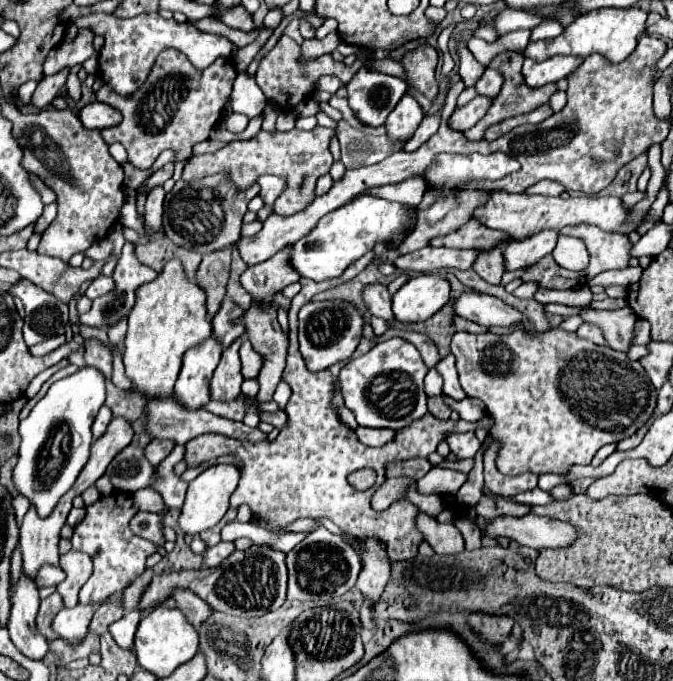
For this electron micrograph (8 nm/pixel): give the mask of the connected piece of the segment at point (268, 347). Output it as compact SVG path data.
M252 303L250 309L236 321L238 325L242 325L246 329L246 337L252 341L252 347L264 357L264 365L260 369L258 381L260 381L260 391L258 391L258 403L268 403L272 399L272 393L284 373L286 367L286 349L288 349L288 337L282 333L278 319L276 319L278 307L272 305L262 305L262 303Z

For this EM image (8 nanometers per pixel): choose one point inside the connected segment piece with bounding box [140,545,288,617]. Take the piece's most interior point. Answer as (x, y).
(252, 582)

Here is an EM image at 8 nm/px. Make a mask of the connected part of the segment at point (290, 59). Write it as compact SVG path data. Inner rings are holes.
M280 35L278 43L260 59L254 79L256 79L258 87L264 91L266 99L274 99L278 105L290 105L290 109L294 109L294 105L298 105L300 101L304 101L310 95L314 83L322 75L336 75L338 79L348 83L354 77L354 71L358 71L358 67L362 67L364 61L370 57L368 51L358 51L356 55L358 55L358 59L351 66L336 63L332 59L332 55L322 55L320 59L314 59L310 63L300 63L300 47L288 35Z

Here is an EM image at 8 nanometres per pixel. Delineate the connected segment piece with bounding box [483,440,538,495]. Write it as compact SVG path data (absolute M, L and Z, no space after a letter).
M494 440L484 454L484 480L486 487L496 495L518 495L522 491L534 489L538 483L538 477L532 473L520 473L520 475L502 475L496 467L496 457L500 444Z

